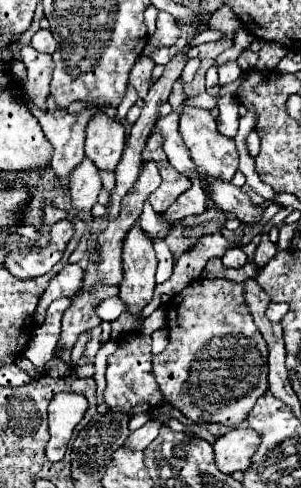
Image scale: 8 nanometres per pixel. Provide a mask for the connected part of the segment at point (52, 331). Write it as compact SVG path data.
M71 298L55 300L47 310L45 324L33 328L31 340L23 350L23 355L35 368L43 368L53 358L53 350L61 334L61 318L69 304L71 304Z

